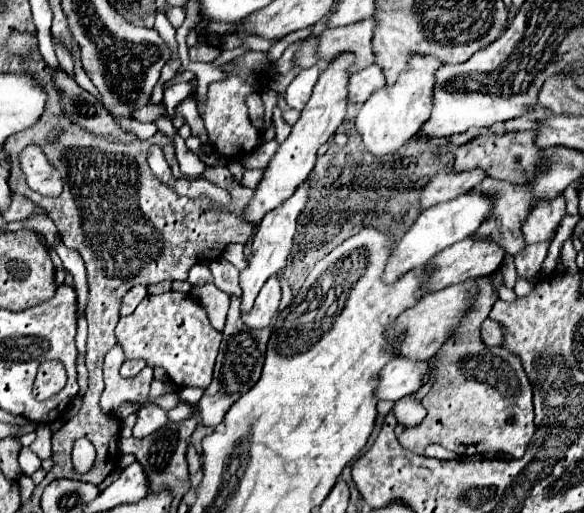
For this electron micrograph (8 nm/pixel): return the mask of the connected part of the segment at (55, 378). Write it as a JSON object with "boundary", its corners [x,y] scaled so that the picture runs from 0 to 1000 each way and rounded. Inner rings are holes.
{"boundary":[[[80,704],[67,713],[63,739],[57,747],[57,770],[63,778],[84,778],[87,770],[101,766],[115,743],[115,727],[108,719],[108,708],[101,704]]]}

